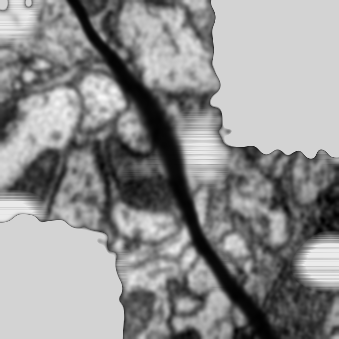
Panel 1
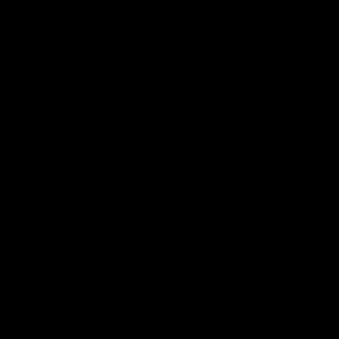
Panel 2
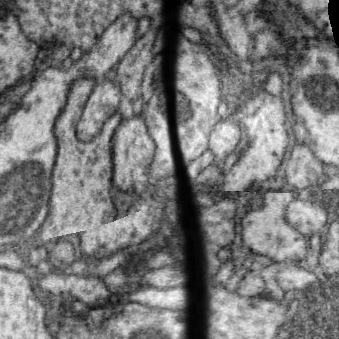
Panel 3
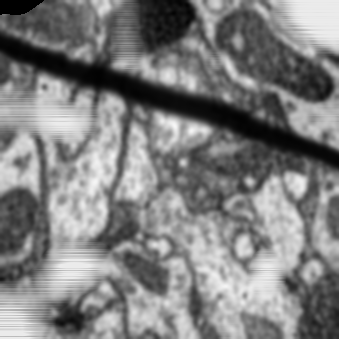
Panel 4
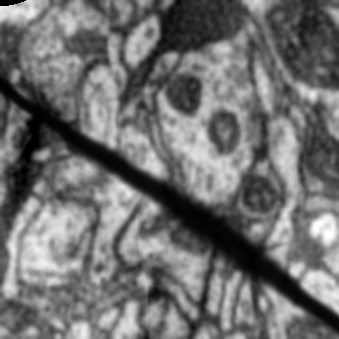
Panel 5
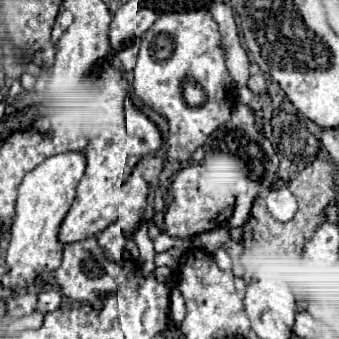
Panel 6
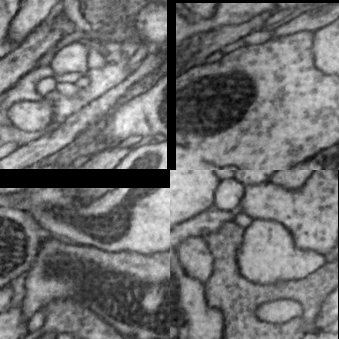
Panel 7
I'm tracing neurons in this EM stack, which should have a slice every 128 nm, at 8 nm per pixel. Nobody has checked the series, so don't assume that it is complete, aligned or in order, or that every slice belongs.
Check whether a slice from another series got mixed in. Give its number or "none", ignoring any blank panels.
7

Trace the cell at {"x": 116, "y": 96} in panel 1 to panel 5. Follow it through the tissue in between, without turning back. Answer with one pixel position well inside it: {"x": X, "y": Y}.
{"x": 117, "y": 200}

